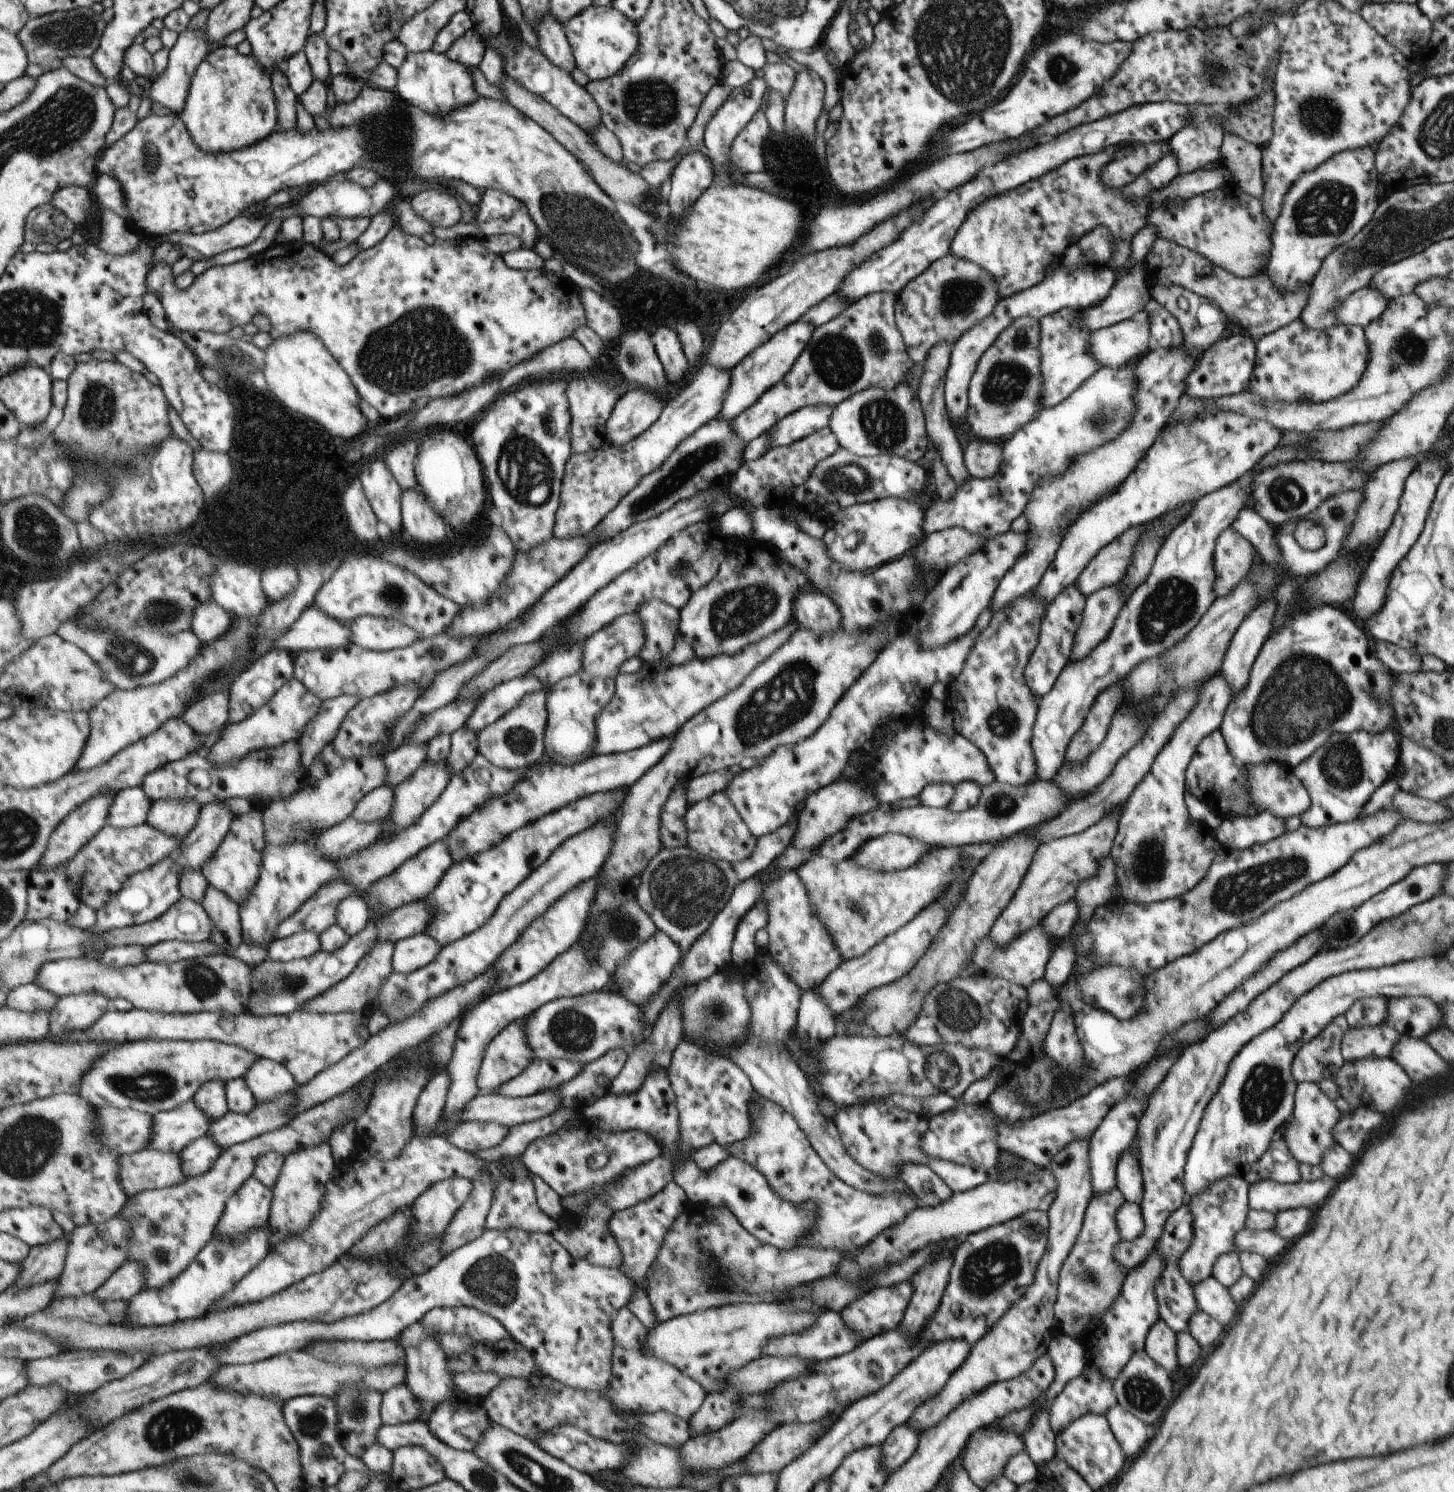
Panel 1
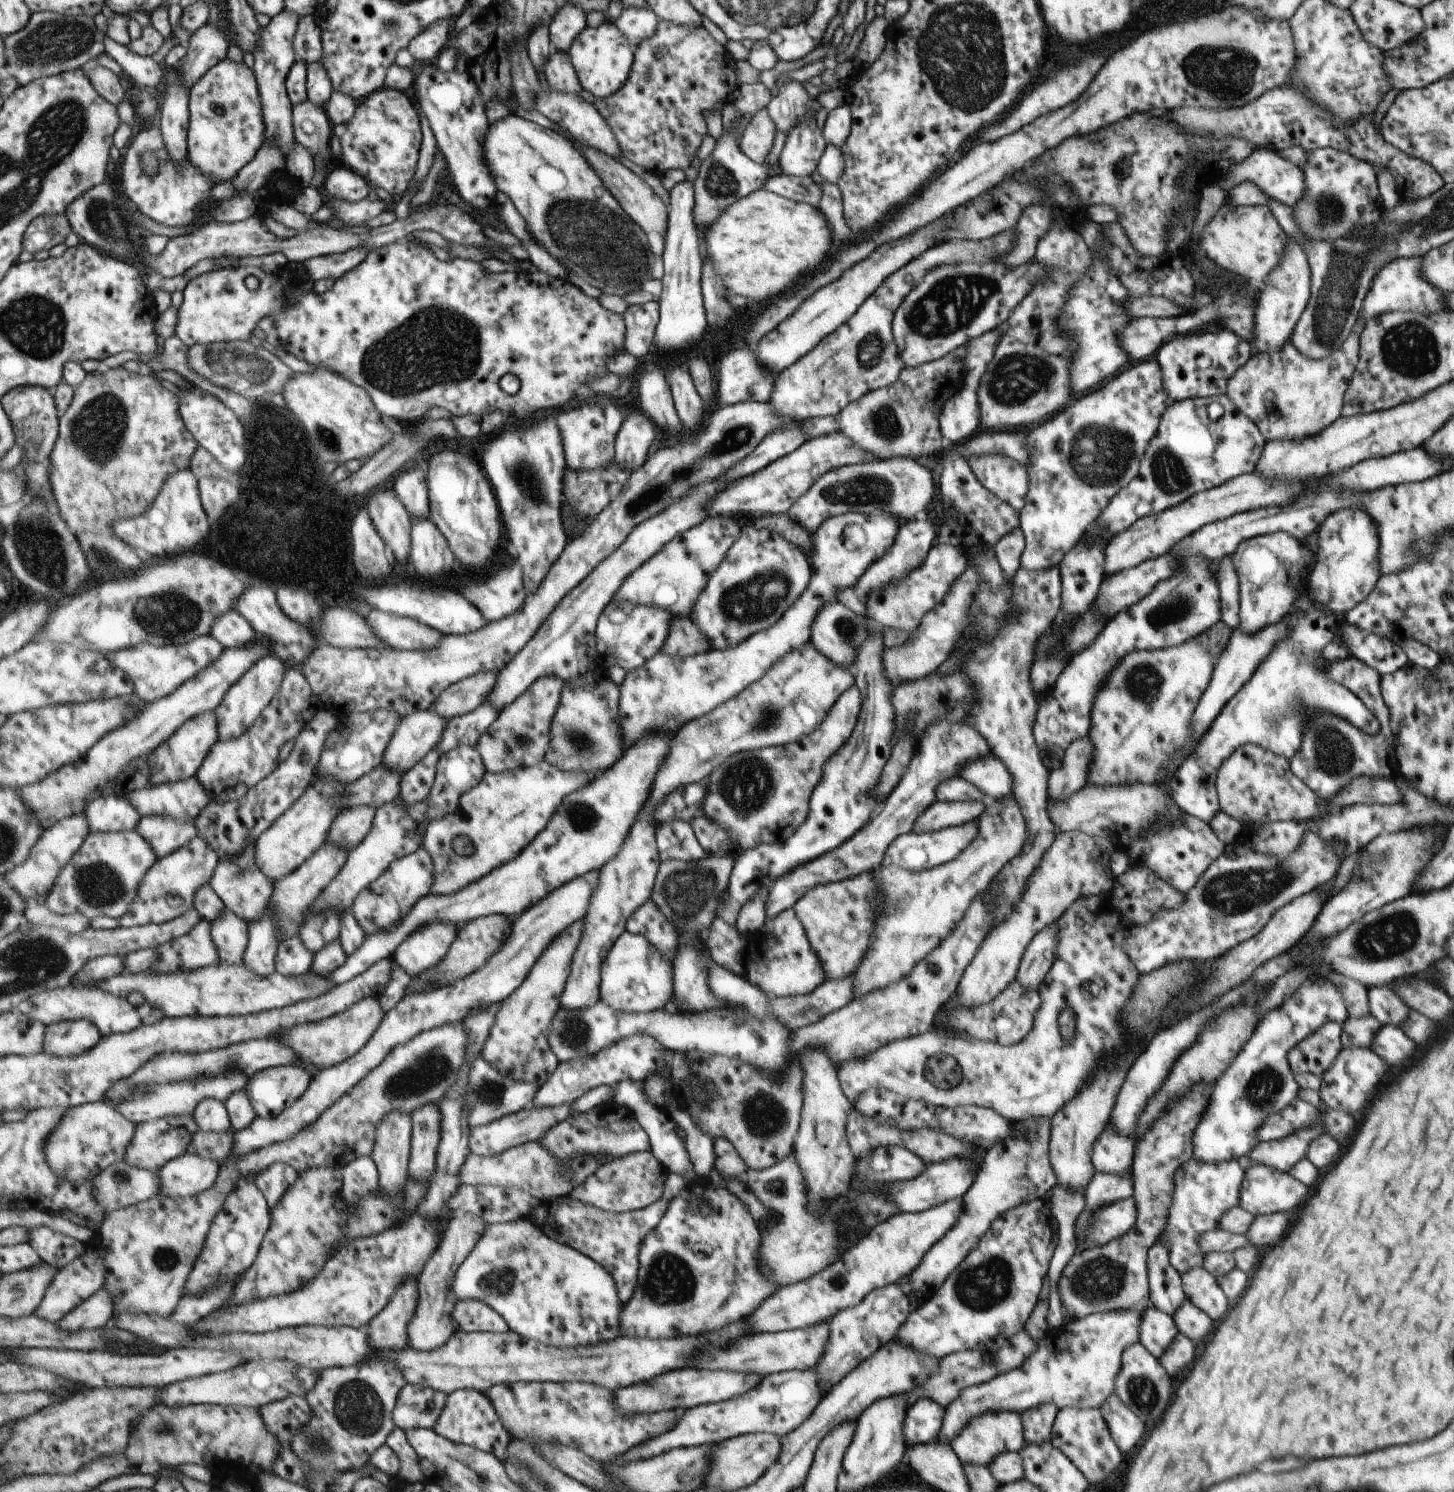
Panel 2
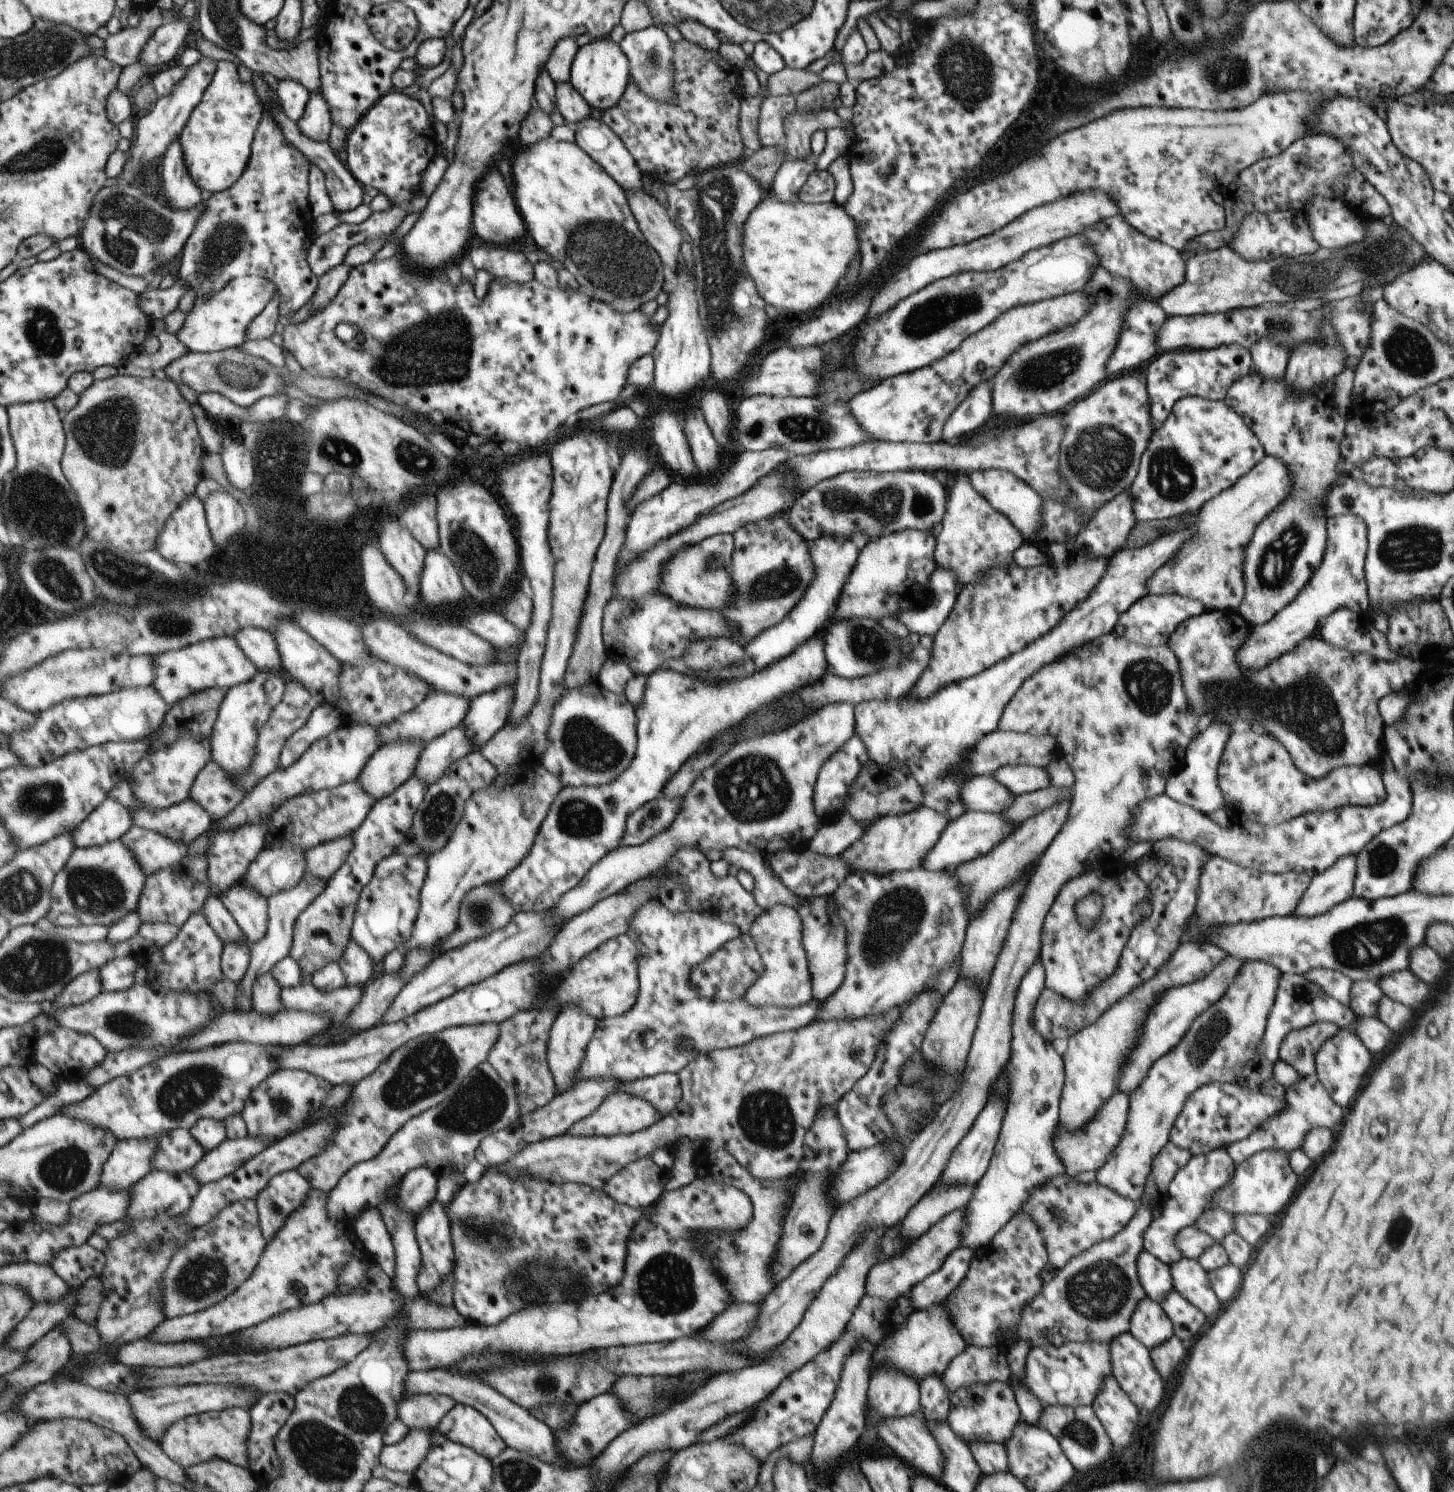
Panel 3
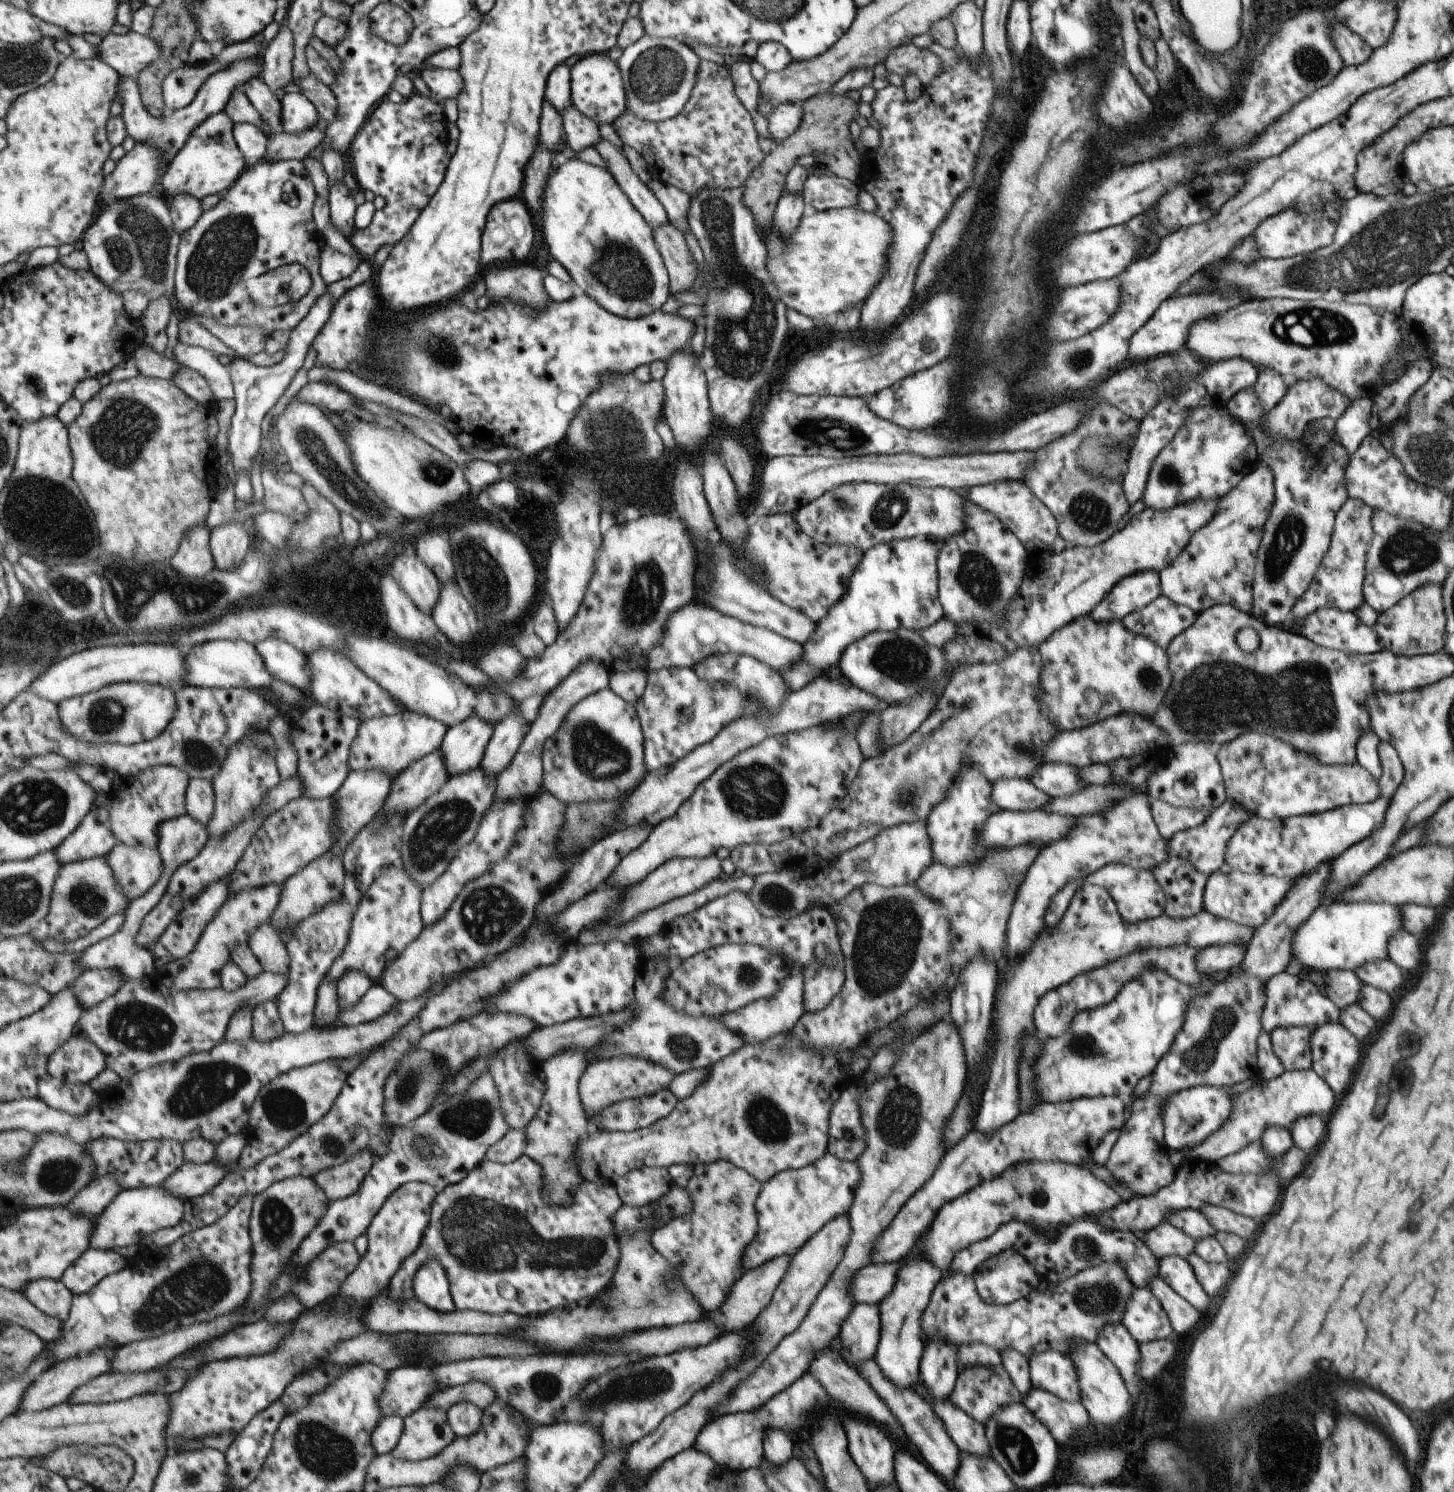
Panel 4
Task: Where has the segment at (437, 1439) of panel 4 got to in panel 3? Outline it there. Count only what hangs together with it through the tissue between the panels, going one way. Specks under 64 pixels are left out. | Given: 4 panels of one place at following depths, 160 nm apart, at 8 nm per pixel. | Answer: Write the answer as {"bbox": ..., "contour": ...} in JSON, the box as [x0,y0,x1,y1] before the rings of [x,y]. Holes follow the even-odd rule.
{"bbox":[380,1428,434,1473],"contour":[[[412,1428],[397,1444],[385,1445],[380,1456],[381,1464],[394,1471],[414,1473],[428,1458],[434,1443],[434,1431]]]}

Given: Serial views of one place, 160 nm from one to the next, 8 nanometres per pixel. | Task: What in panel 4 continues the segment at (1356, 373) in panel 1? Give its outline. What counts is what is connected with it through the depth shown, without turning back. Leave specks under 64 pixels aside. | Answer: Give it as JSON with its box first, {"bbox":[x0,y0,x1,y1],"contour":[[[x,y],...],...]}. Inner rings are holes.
{"bbox":[1225,388,1348,627],"contour":[[[1251,388],[1240,390],[1234,394],[1225,406],[1226,410],[1249,432],[1253,438],[1256,451],[1259,456],[1260,464],[1267,464],[1273,470],[1275,476],[1275,484],[1273,484],[1273,502],[1266,523],[1264,524],[1260,547],[1256,552],[1256,563],[1252,580],[1252,607],[1249,614],[1266,625],[1273,627],[1284,627],[1289,622],[1290,612],[1298,598],[1307,590],[1313,575],[1315,574],[1317,565],[1321,557],[1325,554],[1330,543],[1330,536],[1334,525],[1335,513],[1347,498],[1344,487],[1344,472],[1348,461],[1345,451],[1338,441],[1335,432],[1318,432],[1311,434],[1309,428],[1305,428],[1302,436],[1293,443],[1287,441],[1274,441],[1261,428],[1262,421],[1260,418],[1265,414],[1262,410],[1257,397]],[[1313,460],[1317,464],[1321,464],[1321,470],[1315,470],[1315,476],[1311,476],[1311,468],[1303,468],[1303,464],[1313,464]],[[1285,464],[1293,464],[1293,468],[1289,468],[1293,474],[1287,476],[1287,468]],[[1295,490],[1295,492],[1293,492]]]}

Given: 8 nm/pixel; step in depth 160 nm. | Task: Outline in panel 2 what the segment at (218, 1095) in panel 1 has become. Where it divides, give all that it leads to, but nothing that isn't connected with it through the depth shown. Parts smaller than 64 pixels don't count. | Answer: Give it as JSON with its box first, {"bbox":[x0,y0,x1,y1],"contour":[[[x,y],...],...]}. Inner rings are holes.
{"bbox":[193,1099,232,1133],"contour":[[[205,1099],[193,1117],[201,1131],[222,1133],[232,1129],[227,1104],[220,1100]]]}

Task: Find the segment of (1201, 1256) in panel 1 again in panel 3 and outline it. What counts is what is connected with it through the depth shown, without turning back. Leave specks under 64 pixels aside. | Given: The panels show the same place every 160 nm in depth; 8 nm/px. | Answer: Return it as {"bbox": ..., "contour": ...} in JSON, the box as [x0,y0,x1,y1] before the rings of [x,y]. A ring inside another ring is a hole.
{"bbox":[1142,1148,1234,1266],"contour":[[[1224,1148],[1191,1155],[1187,1164],[1170,1180],[1159,1216],[1153,1218],[1143,1231],[1142,1250],[1152,1254],[1167,1266],[1183,1257],[1174,1243],[1175,1233],[1183,1227],[1191,1227],[1201,1211],[1212,1208],[1210,1198],[1230,1179],[1234,1167],[1234,1162]]]}

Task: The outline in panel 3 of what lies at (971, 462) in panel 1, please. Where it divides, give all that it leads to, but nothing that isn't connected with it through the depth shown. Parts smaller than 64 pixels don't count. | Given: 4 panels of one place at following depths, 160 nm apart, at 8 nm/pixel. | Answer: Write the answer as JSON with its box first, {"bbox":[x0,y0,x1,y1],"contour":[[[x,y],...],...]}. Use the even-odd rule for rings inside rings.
{"bbox":[969,469,1042,544],"contour":[[[1003,469],[985,470],[985,472],[971,472],[969,474],[971,486],[978,495],[981,495],[993,510],[1000,512],[1022,534],[1025,542],[1033,544],[1040,530],[1042,515],[1042,500],[1040,496],[1028,487],[1022,480]]]}

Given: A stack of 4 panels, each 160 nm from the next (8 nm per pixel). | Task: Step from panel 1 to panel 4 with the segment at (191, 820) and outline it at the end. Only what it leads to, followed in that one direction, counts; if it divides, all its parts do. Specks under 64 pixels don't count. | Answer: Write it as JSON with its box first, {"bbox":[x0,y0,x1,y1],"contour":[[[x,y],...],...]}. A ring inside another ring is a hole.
{"bbox":[107,843,164,901],"contour":[[[119,843],[108,854],[107,858],[119,888],[124,891],[130,901],[138,899],[146,892],[149,892],[159,882],[164,873],[164,860],[157,847],[153,848],[148,845],[130,847],[129,845]]]}

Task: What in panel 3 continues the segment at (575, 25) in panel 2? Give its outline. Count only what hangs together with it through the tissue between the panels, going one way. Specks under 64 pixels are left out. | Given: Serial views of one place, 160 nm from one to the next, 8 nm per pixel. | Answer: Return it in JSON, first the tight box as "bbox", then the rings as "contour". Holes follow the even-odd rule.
{"bbox":[544,39,577,85],"contour":[[[561,39],[558,41],[546,60],[544,69],[554,85],[569,83],[570,64],[577,52],[575,39]]]}

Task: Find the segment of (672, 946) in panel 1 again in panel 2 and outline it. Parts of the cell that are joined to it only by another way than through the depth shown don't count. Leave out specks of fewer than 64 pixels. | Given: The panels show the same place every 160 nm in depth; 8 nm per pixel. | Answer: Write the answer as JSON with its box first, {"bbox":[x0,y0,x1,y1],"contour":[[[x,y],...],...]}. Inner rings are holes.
{"bbox":[598,931,672,1013],"contour":[[[623,931],[600,964],[598,1000],[622,1013],[646,1013],[665,1008],[672,992],[672,965],[644,936]]]}

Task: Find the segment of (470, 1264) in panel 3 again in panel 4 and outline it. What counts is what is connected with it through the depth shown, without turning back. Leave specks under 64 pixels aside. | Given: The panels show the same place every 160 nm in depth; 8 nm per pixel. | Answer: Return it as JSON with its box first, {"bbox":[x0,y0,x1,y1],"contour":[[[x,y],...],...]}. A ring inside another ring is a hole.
{"bbox":[391,1155,622,1315],"contour":[[[519,1155],[513,1162],[501,1164],[490,1161],[487,1157],[483,1158],[479,1166],[469,1171],[469,1176],[460,1183],[448,1186],[443,1192],[440,1192],[432,1206],[432,1219],[429,1226],[425,1229],[420,1247],[402,1264],[400,1271],[392,1278],[391,1296],[395,1300],[411,1300],[415,1298],[416,1292],[413,1292],[414,1279],[418,1271],[425,1263],[433,1261],[434,1258],[439,1261],[446,1270],[447,1276],[450,1278],[450,1289],[454,1303],[459,1310],[462,1311],[479,1311],[480,1313],[489,1313],[498,1315],[501,1313],[515,1314],[533,1314],[533,1312],[545,1312],[551,1308],[565,1308],[571,1302],[579,1302],[583,1298],[591,1298],[597,1294],[597,1290],[605,1288],[607,1282],[611,1280],[615,1266],[617,1266],[618,1244],[617,1237],[614,1236],[612,1227],[613,1213],[622,1205],[617,1191],[613,1184],[596,1185],[589,1181],[583,1181],[577,1185],[572,1193],[572,1200],[569,1205],[563,1207],[551,1207],[544,1202],[541,1196],[540,1188],[542,1187],[542,1172],[540,1166],[533,1162],[528,1156]]]}

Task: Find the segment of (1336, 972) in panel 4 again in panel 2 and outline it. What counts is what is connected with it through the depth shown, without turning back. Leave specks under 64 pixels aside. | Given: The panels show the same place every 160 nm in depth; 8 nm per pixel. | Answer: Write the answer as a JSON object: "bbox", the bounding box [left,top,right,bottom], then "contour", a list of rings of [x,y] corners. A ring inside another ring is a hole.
{"bbox":[1366,985,1407,1027],"contour":[[[1377,985],[1368,987],[1366,995],[1368,1012],[1380,1025],[1390,1024],[1397,1027],[1407,1016],[1407,1006],[1403,1006],[1399,996],[1393,994],[1389,988]]]}

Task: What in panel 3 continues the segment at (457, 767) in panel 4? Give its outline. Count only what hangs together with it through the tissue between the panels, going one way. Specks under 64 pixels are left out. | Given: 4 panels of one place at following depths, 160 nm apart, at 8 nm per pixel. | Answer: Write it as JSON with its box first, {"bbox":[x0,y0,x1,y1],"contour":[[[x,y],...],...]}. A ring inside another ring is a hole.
{"bbox":[462,685,513,751],"contour":[[[505,685],[471,700],[462,726],[475,750],[479,751],[506,724],[513,698],[513,685]]]}

